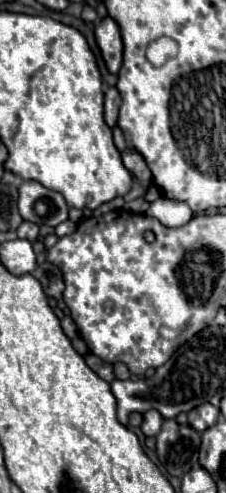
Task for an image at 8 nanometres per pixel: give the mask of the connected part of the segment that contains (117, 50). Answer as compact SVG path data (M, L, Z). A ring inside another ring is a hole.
M105 16L95 28L95 38L109 72L117 74L123 60L123 40L117 22L111 16Z

